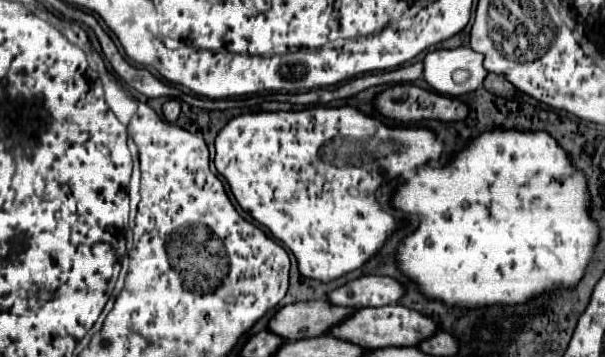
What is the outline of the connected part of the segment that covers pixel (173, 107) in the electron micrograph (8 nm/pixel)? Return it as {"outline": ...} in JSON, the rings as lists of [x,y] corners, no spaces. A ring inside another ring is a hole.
{"outline":[[[168,99],[164,105],[162,105],[162,113],[166,117],[166,121],[176,121],[178,115],[180,115],[180,103],[176,99]]]}

